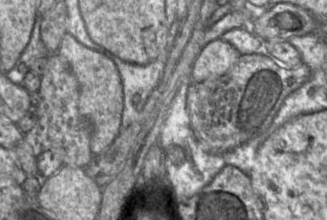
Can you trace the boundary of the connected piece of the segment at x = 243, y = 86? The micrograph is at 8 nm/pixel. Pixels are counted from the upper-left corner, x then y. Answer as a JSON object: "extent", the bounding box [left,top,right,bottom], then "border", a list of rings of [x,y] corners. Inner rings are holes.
{"extent":[187,54,311,154],"border":[[[269,54],[241,55],[225,74],[191,83],[187,109],[198,144],[212,154],[223,154],[262,135],[271,125],[288,95],[302,86],[311,71],[305,64],[287,68]]]}

